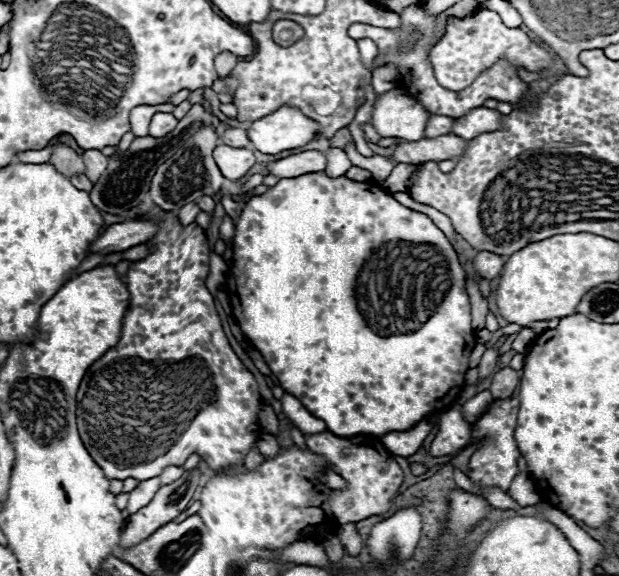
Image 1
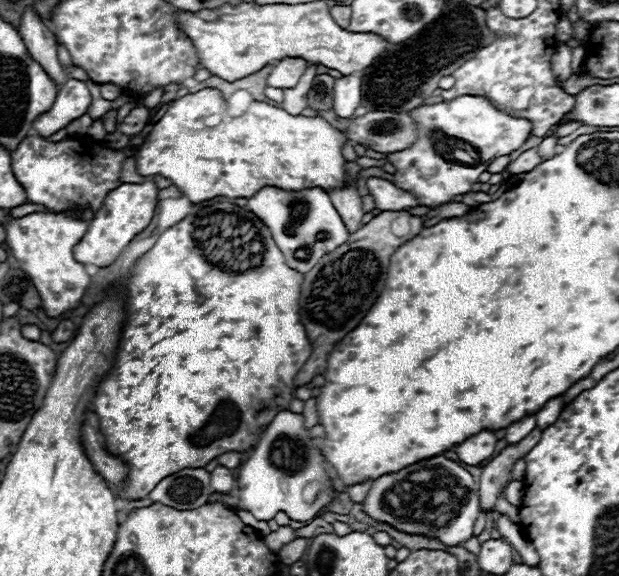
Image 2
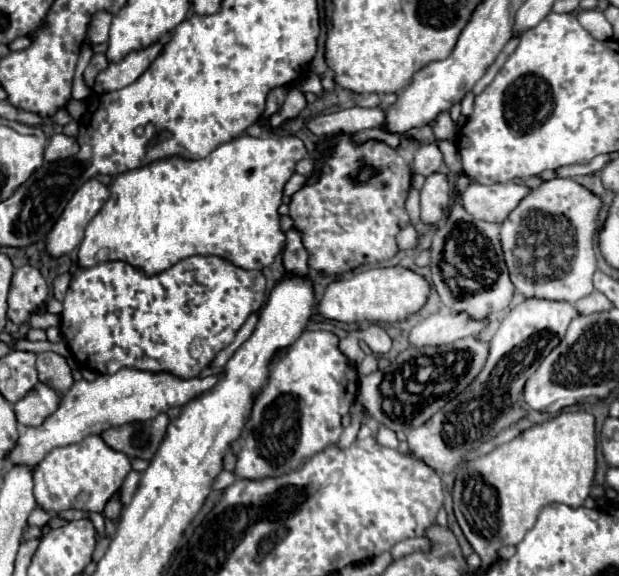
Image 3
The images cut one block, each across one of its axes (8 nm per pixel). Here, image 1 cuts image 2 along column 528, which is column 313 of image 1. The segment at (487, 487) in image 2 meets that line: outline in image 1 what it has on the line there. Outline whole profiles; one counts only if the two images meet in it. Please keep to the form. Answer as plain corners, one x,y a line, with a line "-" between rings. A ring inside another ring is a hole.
326,430
326,432
310,434
304,438
308,438
306,446
310,446
312,452
318,452
326,456
330,462
334,462
336,472
348,480
348,488
340,492
334,490
334,496
332,496
332,512
340,524
360,522
364,518
384,514
392,508
398,496
398,490
404,482
404,472
378,436
356,434
350,438
342,438

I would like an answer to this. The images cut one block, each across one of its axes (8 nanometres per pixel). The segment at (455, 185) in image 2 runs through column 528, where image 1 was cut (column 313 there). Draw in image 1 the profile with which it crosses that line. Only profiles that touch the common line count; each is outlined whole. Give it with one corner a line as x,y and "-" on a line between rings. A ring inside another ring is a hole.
278,108
272,114
252,122
248,128
252,146
264,154
278,154
308,144
318,136
318,124
296,108

